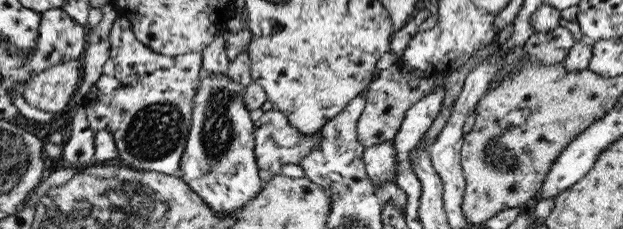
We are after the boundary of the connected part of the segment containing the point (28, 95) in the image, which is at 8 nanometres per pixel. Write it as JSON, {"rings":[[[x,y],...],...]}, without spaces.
{"rings":[[[79,60],[64,61],[26,79],[19,94],[31,107],[56,114],[68,108],[70,97],[79,84],[80,74]]]}

